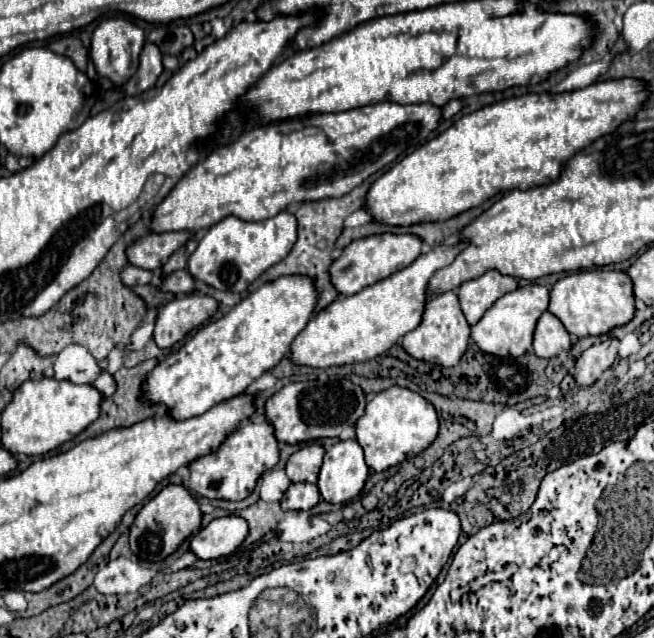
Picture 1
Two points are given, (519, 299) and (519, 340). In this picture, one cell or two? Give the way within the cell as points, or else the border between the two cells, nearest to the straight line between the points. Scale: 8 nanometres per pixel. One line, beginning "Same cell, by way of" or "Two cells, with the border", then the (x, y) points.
Same cell, by way of (518, 320)

